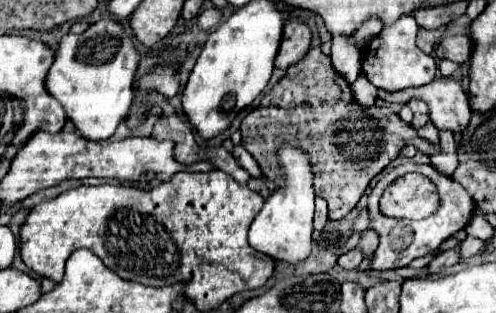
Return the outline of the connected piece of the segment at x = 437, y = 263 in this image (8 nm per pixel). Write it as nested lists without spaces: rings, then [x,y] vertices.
[[[460,247],[441,251],[428,265],[430,273],[439,273],[444,267],[451,266],[460,260]]]

